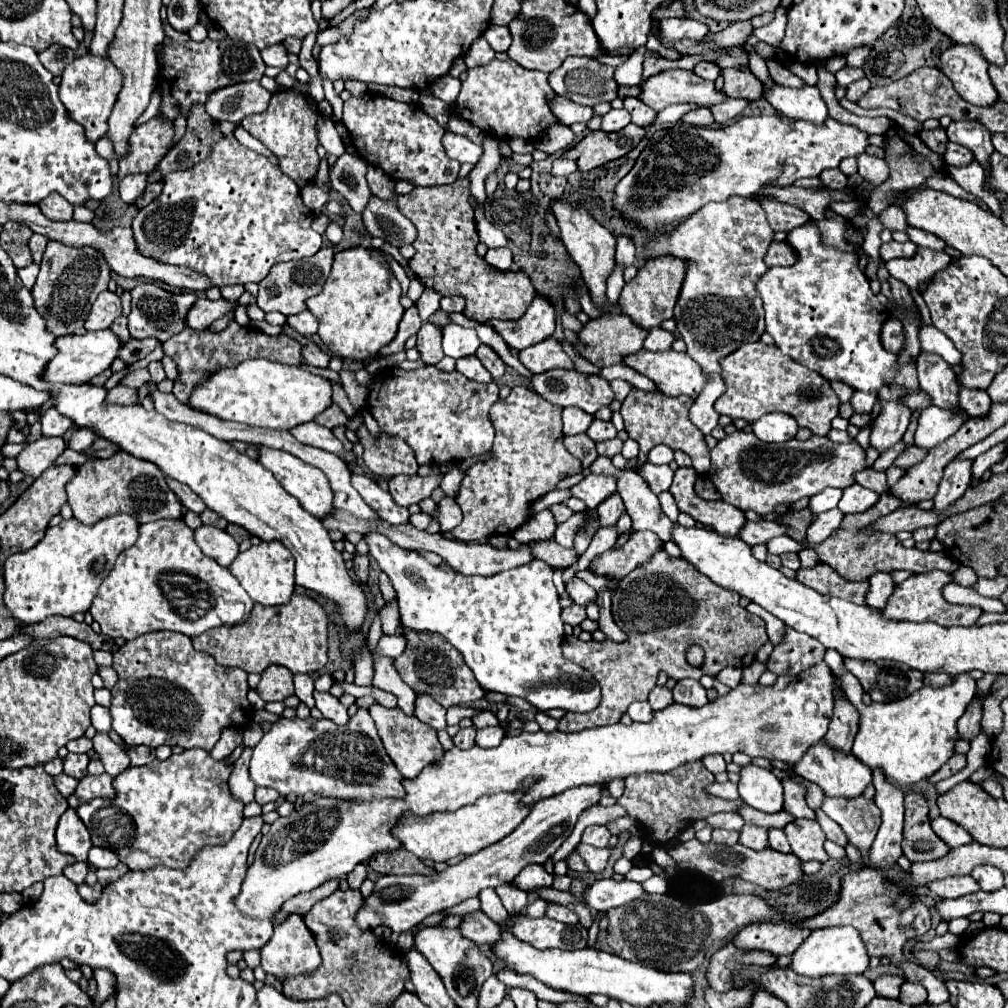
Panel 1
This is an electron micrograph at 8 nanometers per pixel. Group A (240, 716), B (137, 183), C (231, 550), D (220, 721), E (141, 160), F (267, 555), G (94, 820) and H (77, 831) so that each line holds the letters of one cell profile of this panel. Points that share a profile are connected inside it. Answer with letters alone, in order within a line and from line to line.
A D
B
C
E
F
G
H

